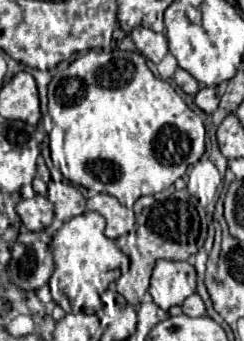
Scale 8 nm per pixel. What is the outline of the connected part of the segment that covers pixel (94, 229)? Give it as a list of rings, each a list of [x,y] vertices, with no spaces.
[[[83,212],[81,216],[65,222],[53,236],[51,250],[55,258],[55,272],[51,276],[51,294],[53,300],[69,314],[91,314],[101,308],[101,294],[107,290],[111,282],[115,282],[121,272],[121,250],[115,240],[103,234],[105,222],[101,214]]]

